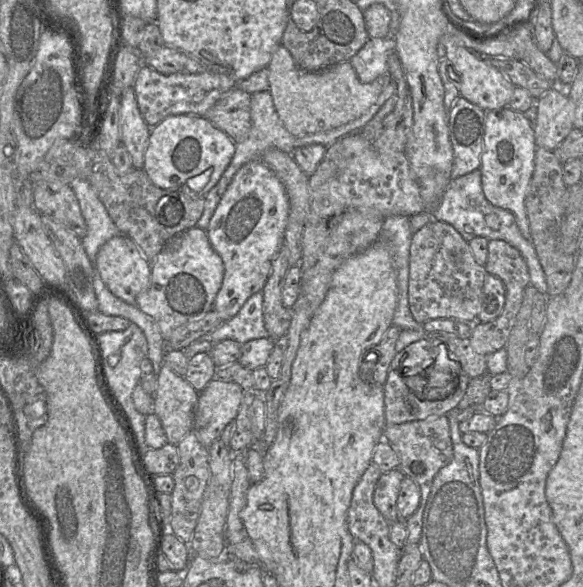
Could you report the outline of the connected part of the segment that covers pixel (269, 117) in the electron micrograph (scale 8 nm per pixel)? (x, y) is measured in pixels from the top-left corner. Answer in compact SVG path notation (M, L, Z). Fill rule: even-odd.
M269 91L256 92L251 95L251 123L252 128L250 134L243 142L236 144L235 153L228 167L223 172L218 183L205 196L204 211L196 227L206 230L218 203L220 202L222 196L227 190L234 175L243 165L245 165L249 161L260 160L259 157L267 150L276 148L292 154L296 148L312 144L321 144L323 146L329 147L334 142L341 140L345 136L349 135L349 131L346 131L347 129L344 128L344 125L335 127L331 130L314 134L307 134L304 136L292 135L290 132L287 131L282 121L280 120L274 106L272 95Z

